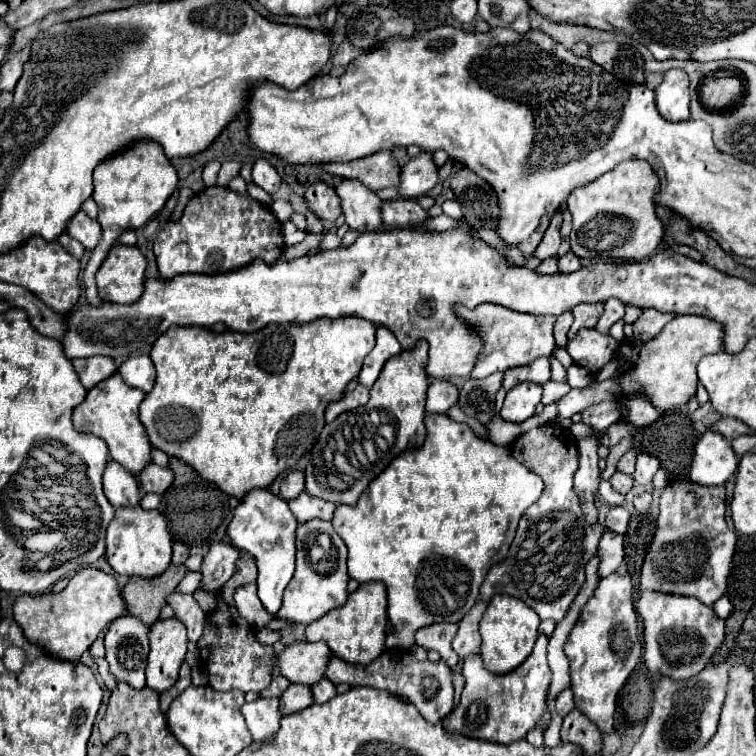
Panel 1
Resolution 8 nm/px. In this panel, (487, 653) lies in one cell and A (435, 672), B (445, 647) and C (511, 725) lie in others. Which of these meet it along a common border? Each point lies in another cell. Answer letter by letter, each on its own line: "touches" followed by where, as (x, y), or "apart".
A: apart
B: apart
C: touches (513, 669)

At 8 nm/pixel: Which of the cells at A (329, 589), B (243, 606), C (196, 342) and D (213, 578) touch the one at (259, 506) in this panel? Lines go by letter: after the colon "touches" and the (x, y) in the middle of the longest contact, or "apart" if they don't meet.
A: touches (293, 571)
B: touches (261, 602)
C: touches (252, 490)
D: touches (234, 546)

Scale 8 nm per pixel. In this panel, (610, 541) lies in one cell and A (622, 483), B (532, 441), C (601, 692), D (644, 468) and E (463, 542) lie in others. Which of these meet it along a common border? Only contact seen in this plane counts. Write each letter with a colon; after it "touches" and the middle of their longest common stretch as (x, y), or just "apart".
A: apart
B: touches (599, 540)
C: touches (610, 574)
D: apart
E: apart

